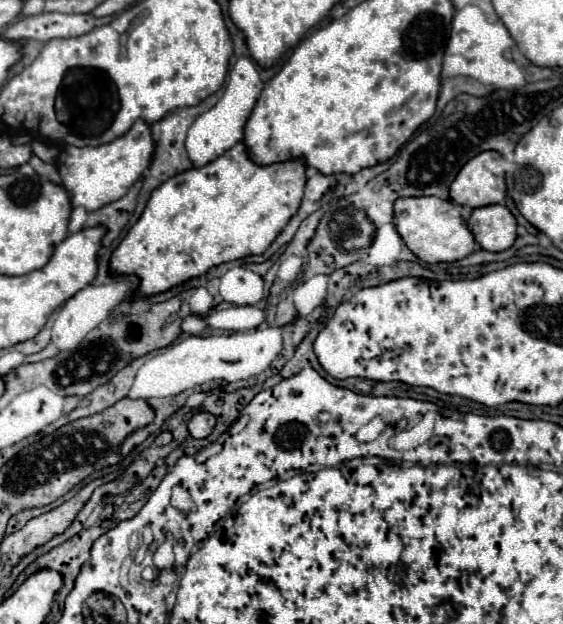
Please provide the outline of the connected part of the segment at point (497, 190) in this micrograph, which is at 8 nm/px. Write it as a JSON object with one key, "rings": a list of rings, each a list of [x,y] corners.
{"rings":[[[498,151],[472,157],[450,185],[450,199],[466,207],[486,207],[506,199],[506,161]]]}

